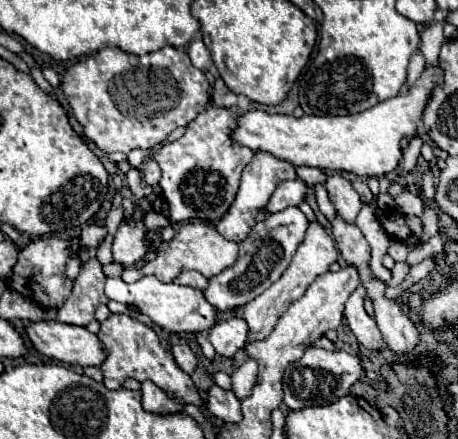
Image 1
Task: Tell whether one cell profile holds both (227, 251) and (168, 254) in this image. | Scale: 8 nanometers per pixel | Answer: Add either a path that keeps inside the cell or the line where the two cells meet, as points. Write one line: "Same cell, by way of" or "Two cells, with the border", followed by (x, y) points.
Same cell, by way of (199, 263)

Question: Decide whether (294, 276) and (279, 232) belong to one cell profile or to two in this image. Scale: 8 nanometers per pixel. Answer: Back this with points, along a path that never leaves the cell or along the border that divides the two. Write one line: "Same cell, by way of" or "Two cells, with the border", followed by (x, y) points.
Two cells, with the border (242, 310), (248, 302), (251, 302), (262, 294), (264, 290), (267, 290), (286, 271), (298, 246), (304, 241), (309, 222)

